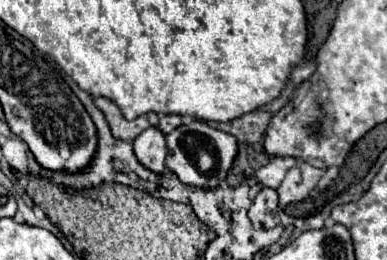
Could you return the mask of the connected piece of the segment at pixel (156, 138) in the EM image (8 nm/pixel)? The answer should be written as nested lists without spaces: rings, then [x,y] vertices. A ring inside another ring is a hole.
[[[158,128],[144,130],[140,136],[134,138],[132,146],[134,146],[134,154],[136,154],[138,162],[144,168],[148,168],[150,172],[156,172],[156,174],[164,174],[164,170],[166,170],[164,158],[168,154],[168,150],[166,150],[164,134]]]

